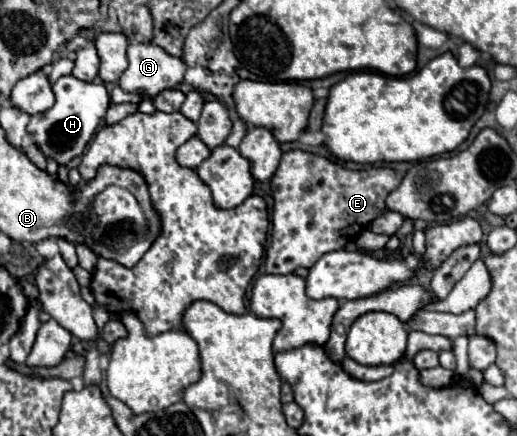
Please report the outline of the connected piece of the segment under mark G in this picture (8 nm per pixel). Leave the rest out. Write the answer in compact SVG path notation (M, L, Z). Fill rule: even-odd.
M134 42L128 46L128 68L118 80L118 86L126 92L144 92L146 98L154 98L166 88L174 88L182 82L186 64L166 54L156 44Z

